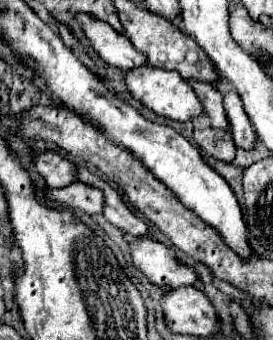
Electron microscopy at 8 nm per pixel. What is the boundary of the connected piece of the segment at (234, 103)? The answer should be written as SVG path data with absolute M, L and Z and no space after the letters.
M228 91L224 95L224 109L226 109L226 115L228 115L228 121L230 121L230 133L232 133L232 139L236 143L236 147L240 149L246 149L246 151L252 151L256 149L256 135L254 135L254 129L246 117L246 111L242 107L242 101L238 97L236 91Z

